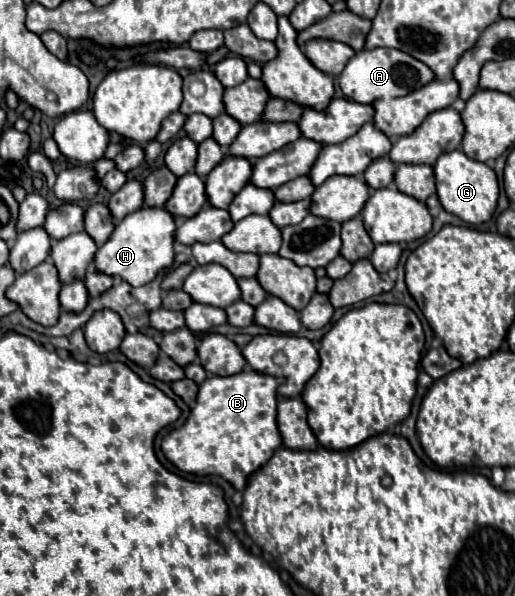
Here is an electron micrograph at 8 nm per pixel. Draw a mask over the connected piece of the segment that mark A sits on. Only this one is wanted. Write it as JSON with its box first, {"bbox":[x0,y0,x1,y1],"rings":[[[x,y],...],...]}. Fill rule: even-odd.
{"bbox":[339,47,435,103],"rings":[[[377,47],[371,51],[363,49],[353,55],[353,59],[347,63],[343,73],[339,75],[339,87],[343,95],[355,103],[373,103],[375,99],[383,99],[383,97],[403,97],[415,89],[421,89],[433,79],[435,79],[435,73],[419,59],[399,49]]]}

